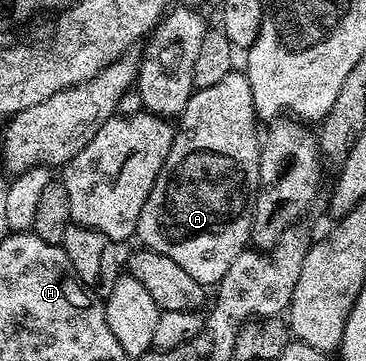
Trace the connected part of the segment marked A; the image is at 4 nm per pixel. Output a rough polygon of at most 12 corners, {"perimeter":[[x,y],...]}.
{"perimeter":[[232,72],[195,89],[138,217],[207,288],[251,241],[259,135]]}

